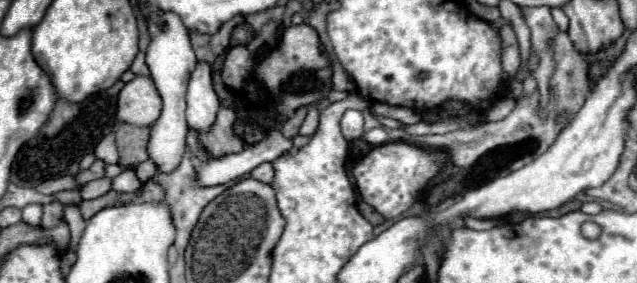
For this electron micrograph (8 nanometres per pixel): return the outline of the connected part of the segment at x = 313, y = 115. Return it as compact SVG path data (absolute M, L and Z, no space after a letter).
M310 106L308 116L306 116L306 120L304 120L302 128L300 128L300 134L302 136L312 136L316 132L316 128L318 128L318 112L316 112L314 106Z

